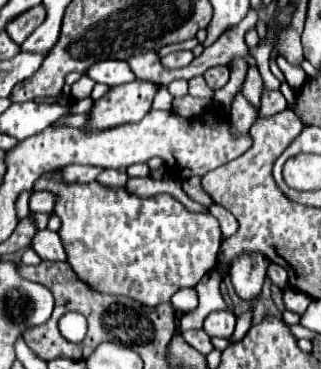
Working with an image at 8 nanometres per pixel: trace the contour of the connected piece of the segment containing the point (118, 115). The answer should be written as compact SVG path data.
M132 81L110 89L104 97L94 101L84 129L102 131L140 121L150 111L156 91L158 87L146 81Z

